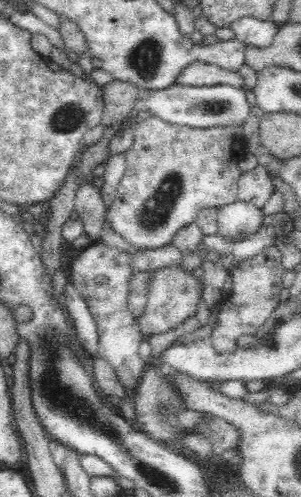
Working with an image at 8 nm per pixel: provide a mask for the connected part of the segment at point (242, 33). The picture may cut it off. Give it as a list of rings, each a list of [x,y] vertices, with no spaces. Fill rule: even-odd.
[[[242,17],[228,26],[231,28],[242,44],[250,44],[265,47],[272,44],[278,32],[278,24],[266,20],[258,20],[254,17]]]

